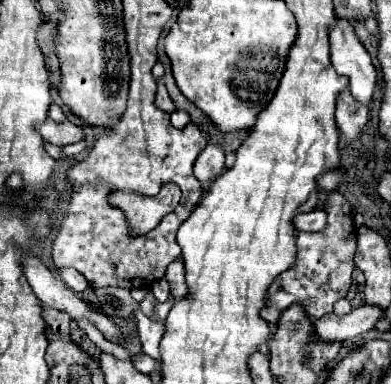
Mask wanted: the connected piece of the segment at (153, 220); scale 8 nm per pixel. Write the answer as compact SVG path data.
M167 184L155 198L129 194L129 192L113 192L109 200L111 204L125 210L125 216L129 220L133 234L147 234L161 222L165 214L175 210L175 206L179 204L179 198L181 198L179 186Z

